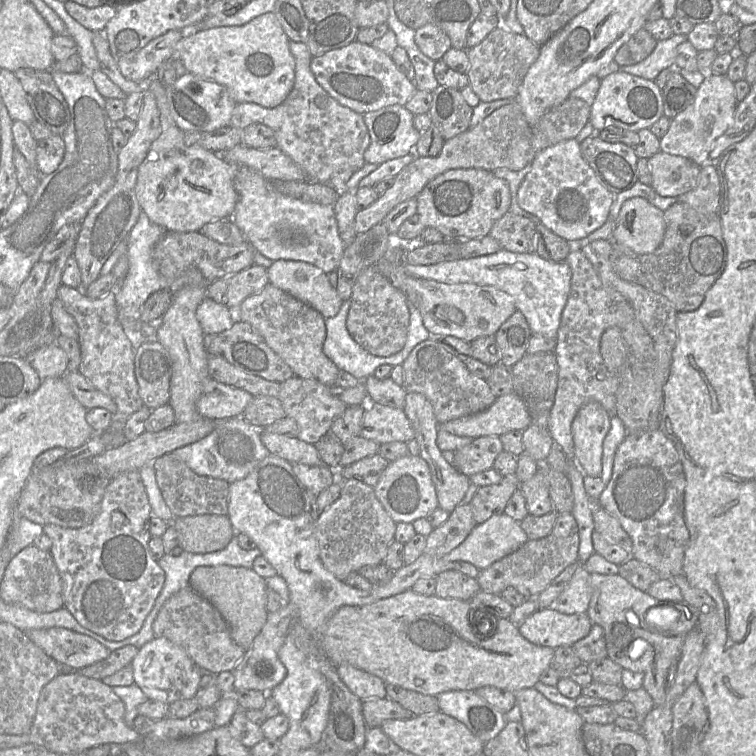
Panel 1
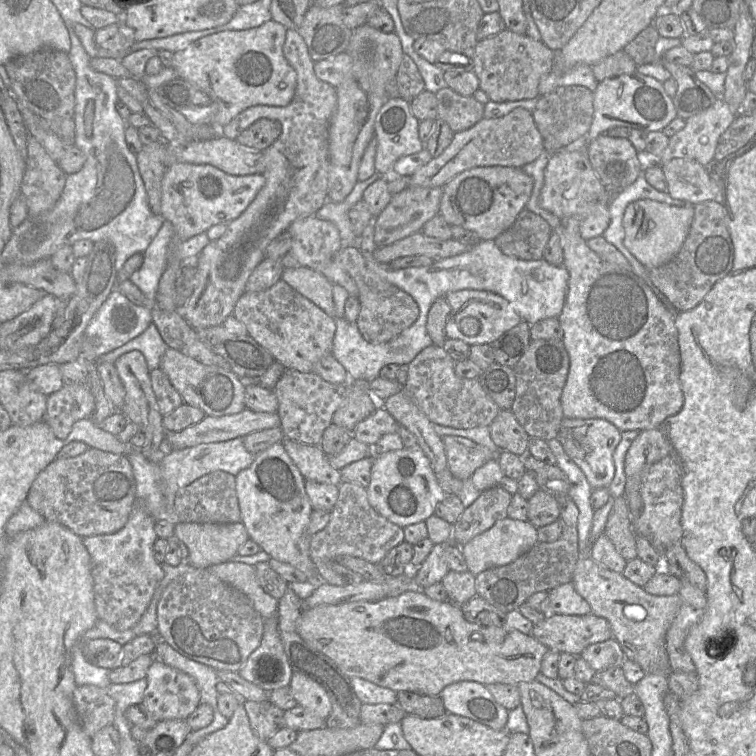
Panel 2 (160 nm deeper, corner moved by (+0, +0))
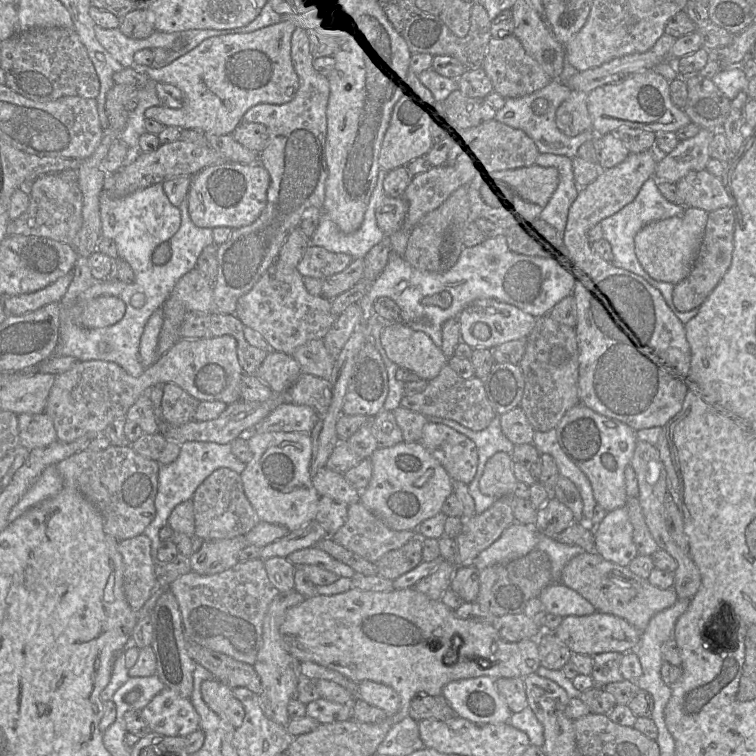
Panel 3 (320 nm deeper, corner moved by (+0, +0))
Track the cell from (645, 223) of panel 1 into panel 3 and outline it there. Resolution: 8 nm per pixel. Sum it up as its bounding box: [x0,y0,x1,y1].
[635,207,708,284]

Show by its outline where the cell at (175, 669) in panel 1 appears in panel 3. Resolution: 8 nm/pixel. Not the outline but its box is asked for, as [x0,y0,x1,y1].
[141,688,200,737]

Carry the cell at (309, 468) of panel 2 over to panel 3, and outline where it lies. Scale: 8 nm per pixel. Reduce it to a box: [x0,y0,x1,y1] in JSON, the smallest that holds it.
[312,467,361,505]

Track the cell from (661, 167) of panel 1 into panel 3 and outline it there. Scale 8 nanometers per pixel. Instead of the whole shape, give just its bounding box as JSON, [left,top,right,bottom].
[675,169,732,212]

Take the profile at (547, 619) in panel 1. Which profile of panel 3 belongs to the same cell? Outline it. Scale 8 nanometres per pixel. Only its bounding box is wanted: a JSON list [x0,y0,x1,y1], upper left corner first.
[553,611,642,656]

